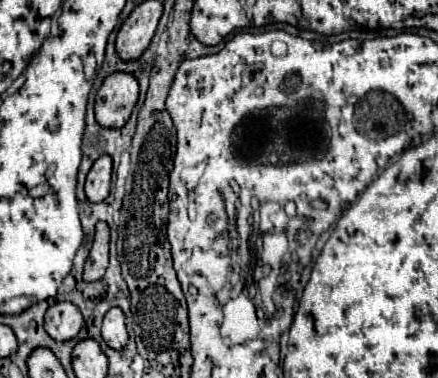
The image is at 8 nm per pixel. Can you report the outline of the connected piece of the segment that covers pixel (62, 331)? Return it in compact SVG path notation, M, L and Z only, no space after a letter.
M68 301L52 305L44 317L46 333L56 341L74 339L78 331L82 329L82 325L84 325L84 319L82 319L80 309Z

